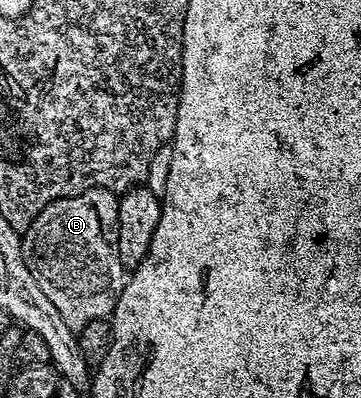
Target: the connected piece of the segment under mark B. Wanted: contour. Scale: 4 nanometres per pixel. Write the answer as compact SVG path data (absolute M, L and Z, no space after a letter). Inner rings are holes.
M95 186L46 204L23 231L22 249L34 280L38 280L38 288L46 292L50 304L58 308L62 320L66 320L72 330L78 332L86 328L90 320L111 319L126 281L126 271L118 256L118 198L112 191Z

